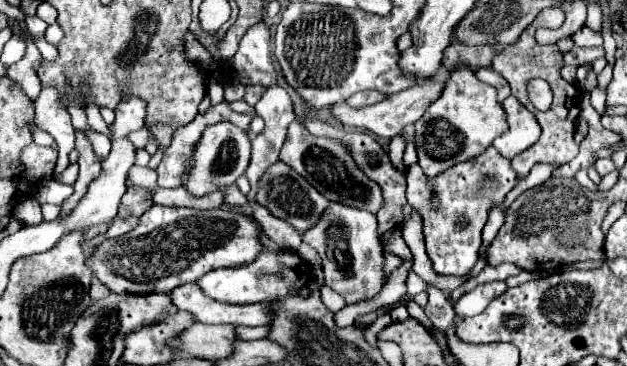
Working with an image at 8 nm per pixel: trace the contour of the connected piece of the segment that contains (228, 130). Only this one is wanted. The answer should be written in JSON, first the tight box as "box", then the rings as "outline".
{"box":[183,122,251,196],"outline":[[[231,122],[211,124],[203,130],[203,136],[193,150],[191,170],[185,176],[183,188],[187,188],[187,192],[191,192],[193,196],[205,196],[219,190],[221,186],[231,186],[239,176],[245,174],[249,158],[251,158],[251,138],[245,130],[237,128]]]}

